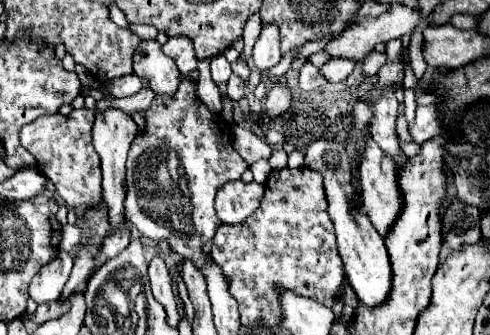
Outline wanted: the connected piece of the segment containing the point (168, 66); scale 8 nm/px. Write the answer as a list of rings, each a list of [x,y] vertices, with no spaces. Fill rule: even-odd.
[[[142,40],[134,54],[134,74],[150,82],[158,94],[174,94],[180,84],[180,72],[172,58],[162,52],[158,40]]]

